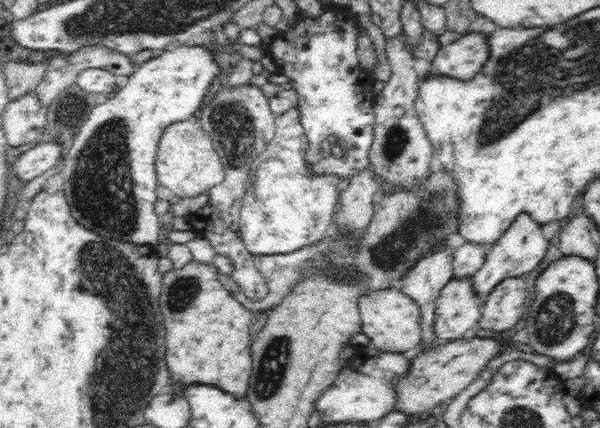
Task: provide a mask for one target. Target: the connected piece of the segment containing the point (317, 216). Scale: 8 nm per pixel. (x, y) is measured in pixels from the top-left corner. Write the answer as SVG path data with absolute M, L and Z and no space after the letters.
M295 108L277 116L274 137L251 165L239 235L254 256L291 253L315 245L327 238L332 229L332 215L345 182L339 176L311 174L305 162L308 140L300 117Z

